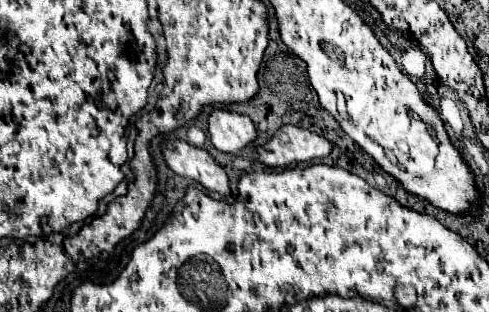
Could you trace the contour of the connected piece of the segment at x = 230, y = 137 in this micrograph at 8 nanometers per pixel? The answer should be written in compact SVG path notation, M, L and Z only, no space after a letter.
M213 108L209 114L209 138L221 152L237 154L257 136L249 116L225 108Z

